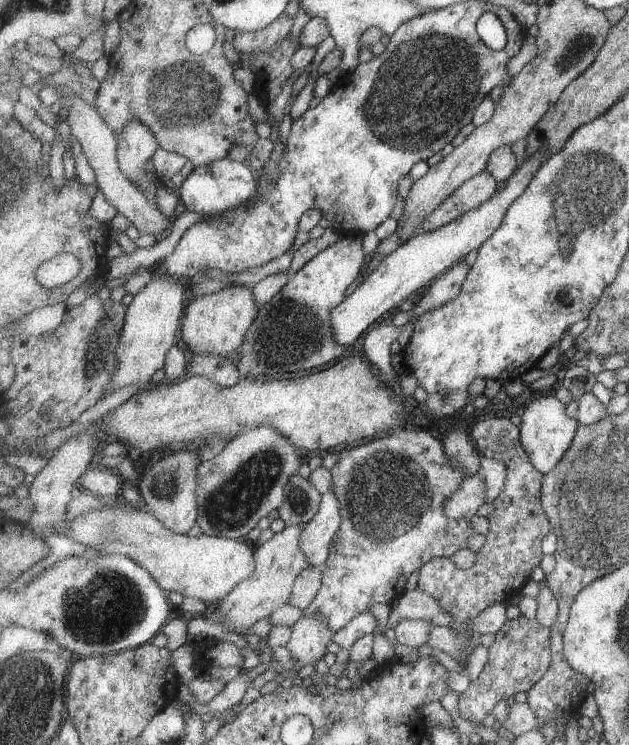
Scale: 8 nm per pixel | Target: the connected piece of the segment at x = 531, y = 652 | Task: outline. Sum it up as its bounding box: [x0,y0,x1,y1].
[458,614,553,725]

